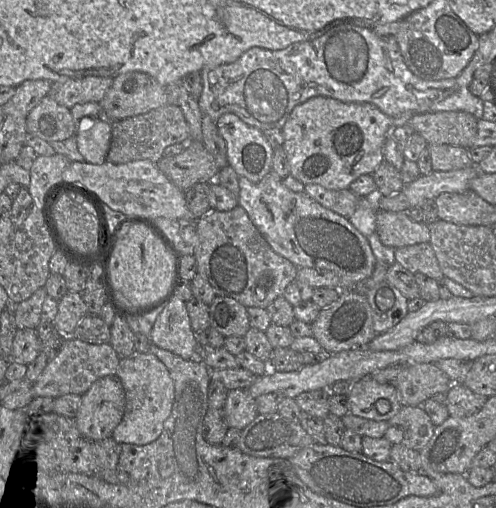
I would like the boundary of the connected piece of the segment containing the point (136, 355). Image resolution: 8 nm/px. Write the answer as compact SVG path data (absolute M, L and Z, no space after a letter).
M134 351L120 359L115 375L121 382L126 397L125 412L111 437L118 443L149 444L163 430L165 420L172 411L175 389L174 381L165 364L151 353Z

